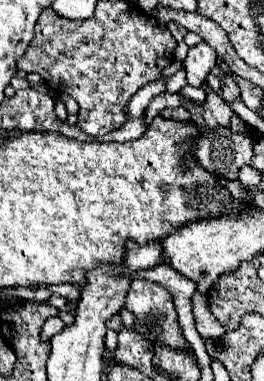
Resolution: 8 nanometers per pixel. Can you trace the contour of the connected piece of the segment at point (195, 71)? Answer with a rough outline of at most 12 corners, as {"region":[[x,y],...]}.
{"region":[[196,44],[184,60],[190,86],[202,86],[216,66],[216,52]]}

